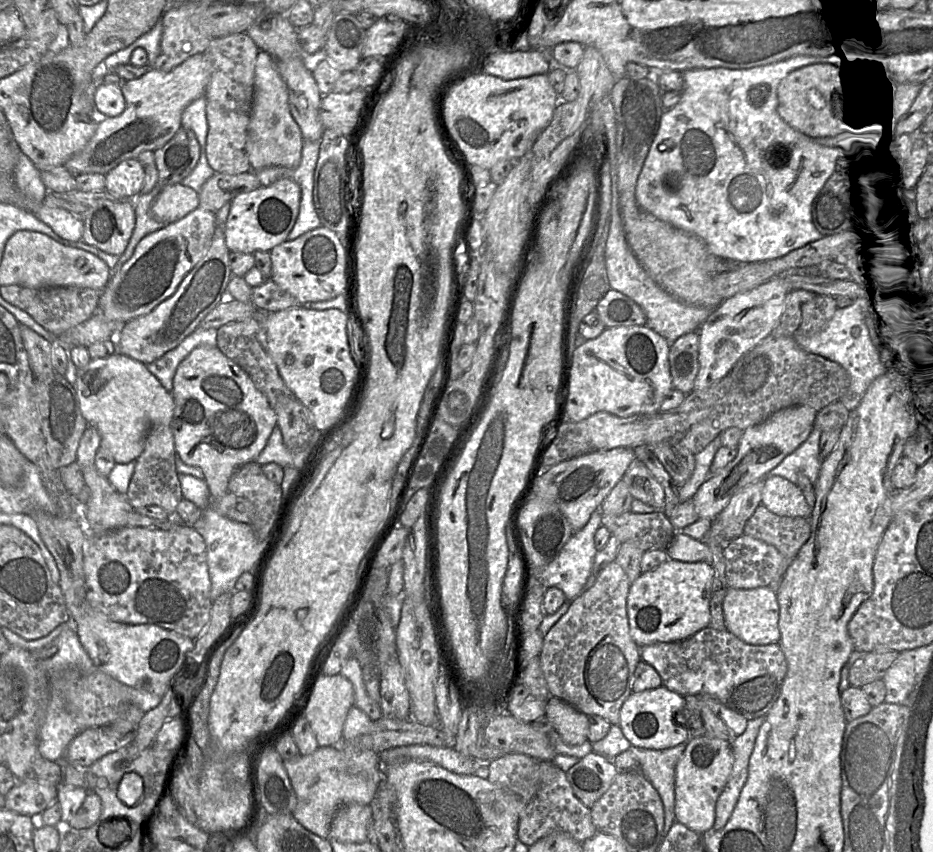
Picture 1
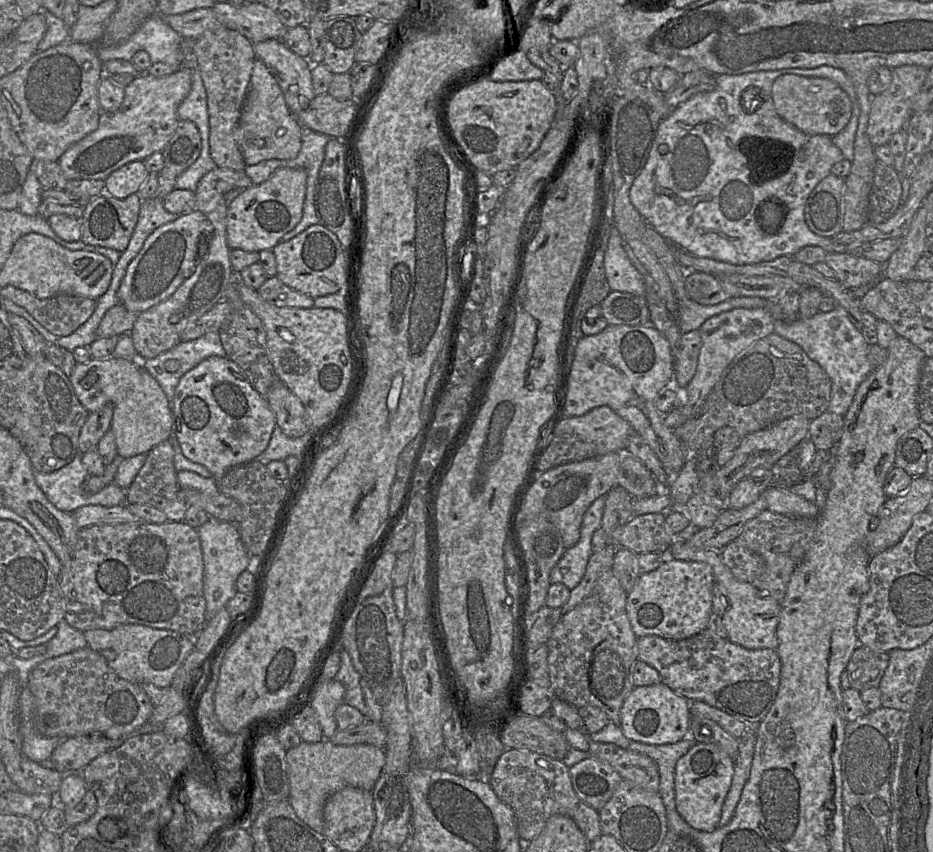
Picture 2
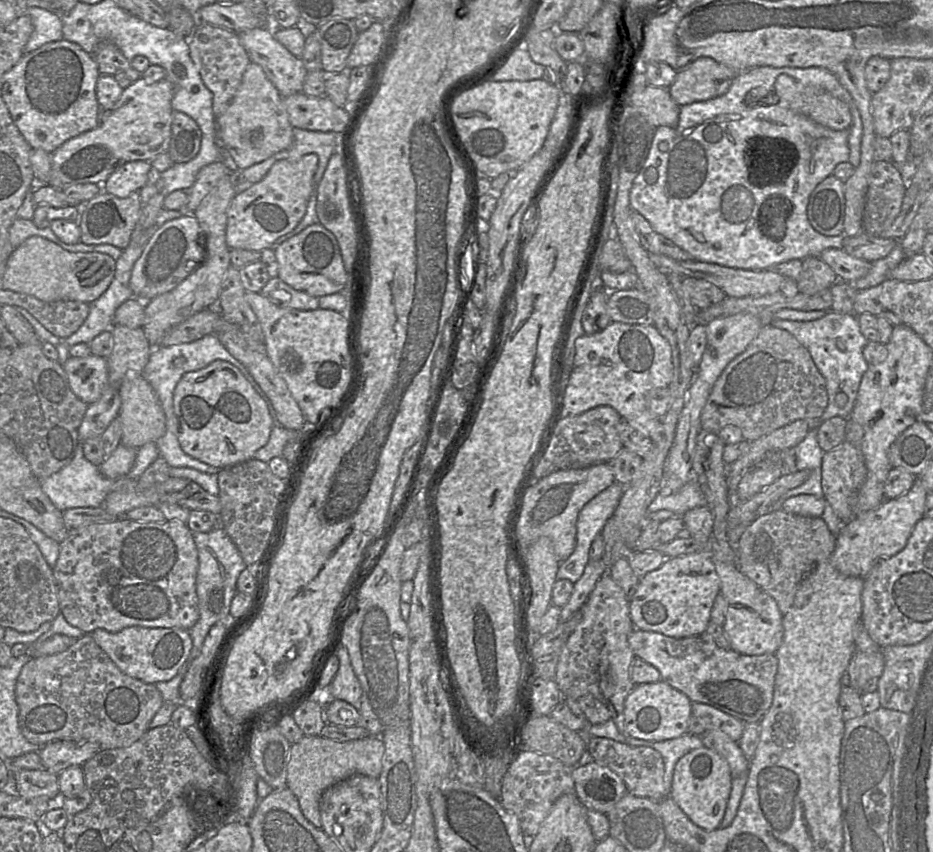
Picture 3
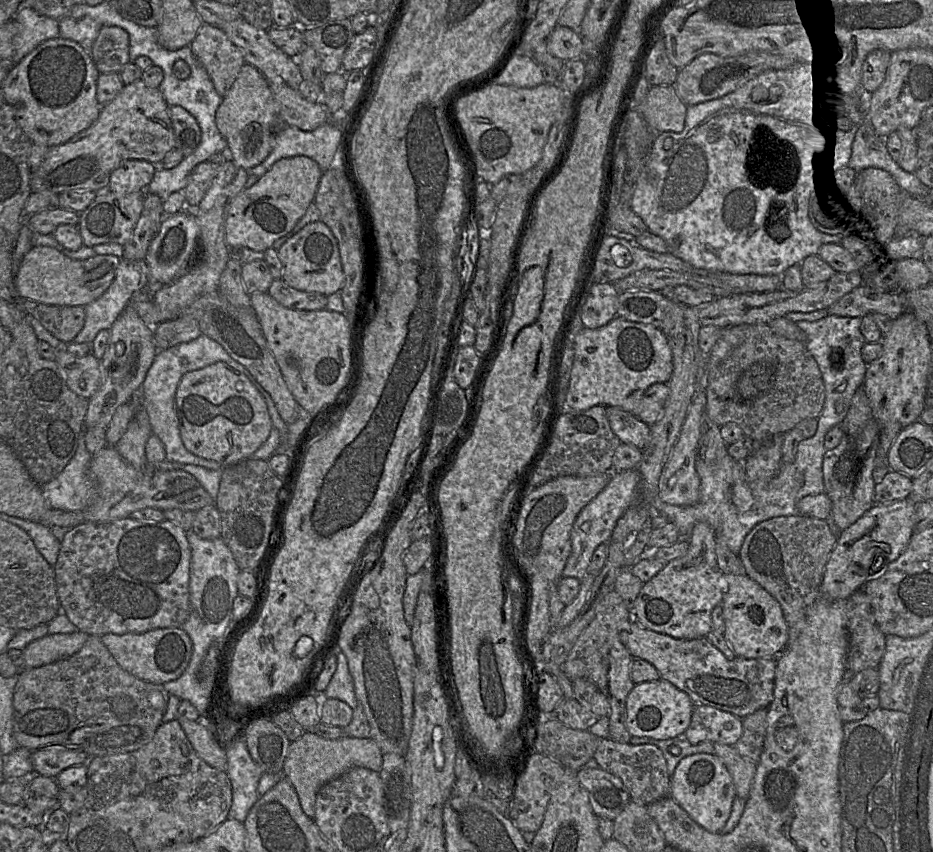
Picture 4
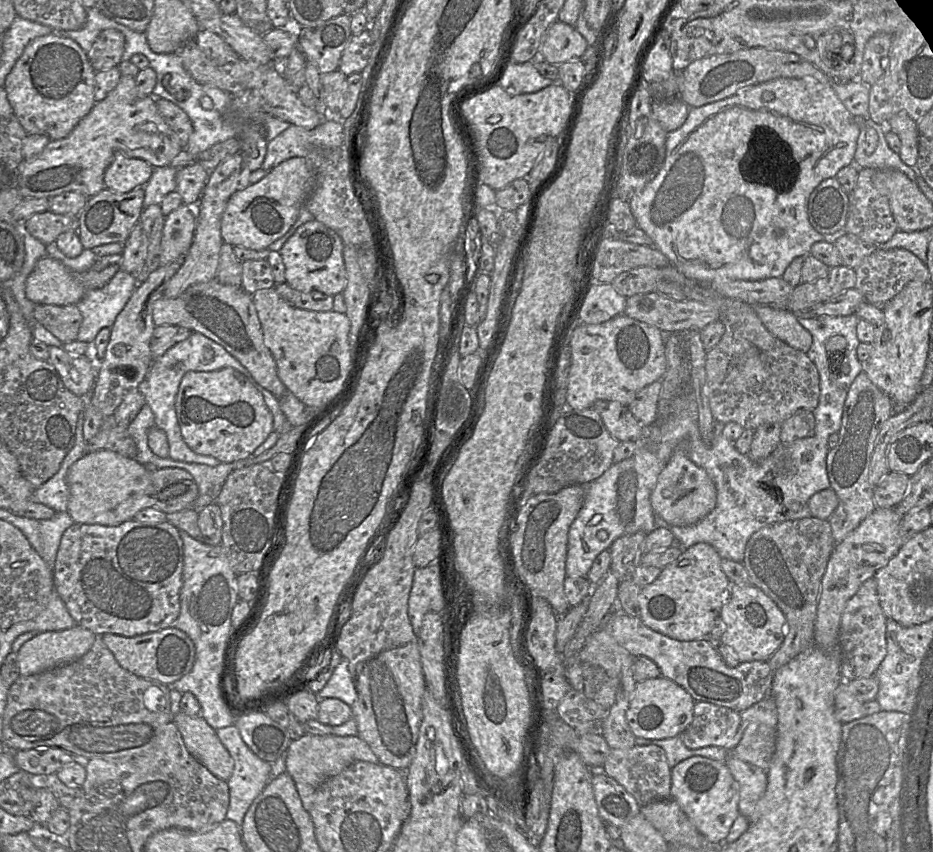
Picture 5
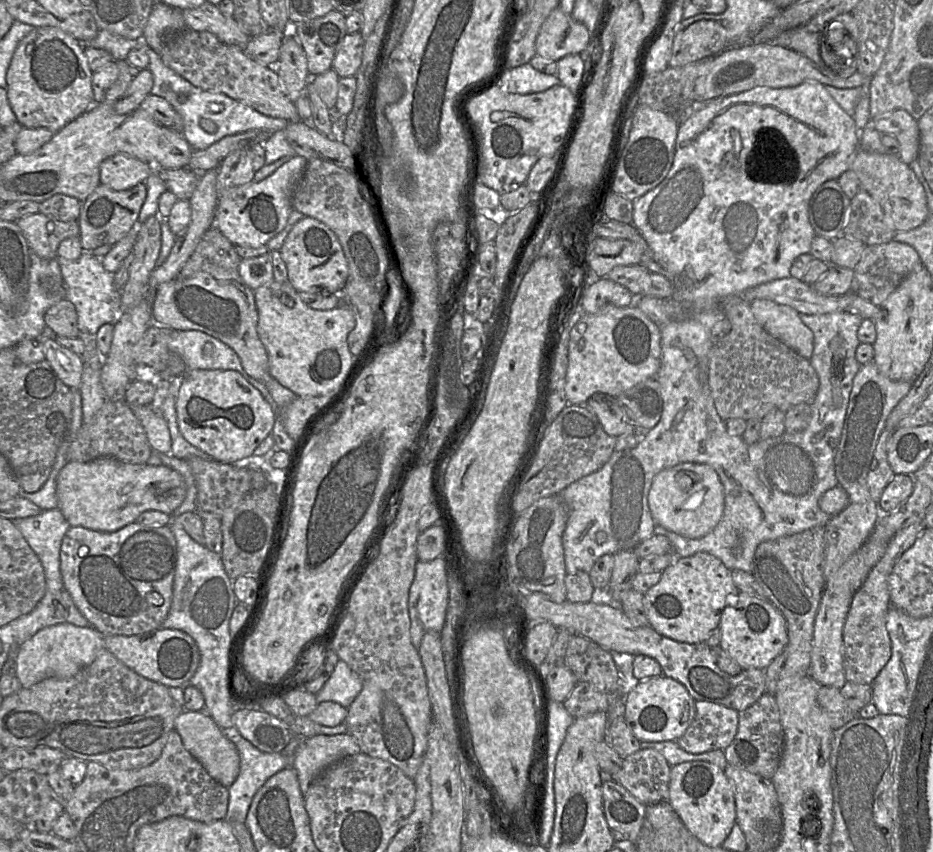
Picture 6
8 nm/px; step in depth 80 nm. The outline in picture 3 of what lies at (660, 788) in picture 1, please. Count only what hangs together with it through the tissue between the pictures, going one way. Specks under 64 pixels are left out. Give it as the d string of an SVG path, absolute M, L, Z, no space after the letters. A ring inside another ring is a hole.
M690 734L664 741L649 741L627 737L626 743L634 747L647 746L661 754L664 762L664 784L668 792L671 792L674 769L679 759L691 750L704 746L699 736Z

